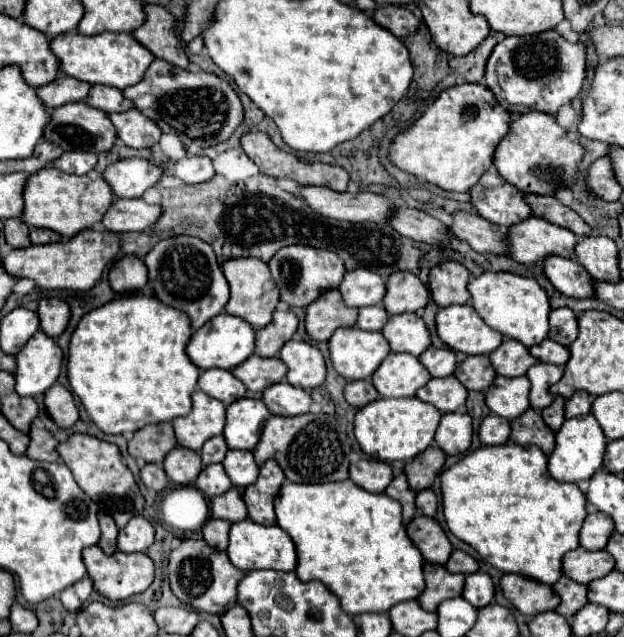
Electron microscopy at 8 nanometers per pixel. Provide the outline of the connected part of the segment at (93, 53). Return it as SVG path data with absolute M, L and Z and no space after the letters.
M65 33L53 37L49 47L59 59L59 69L65 75L85 81L89 85L109 85L119 91L141 81L145 69L155 59L139 41L133 39L131 33L99 33L91 37L85 37L81 33Z

